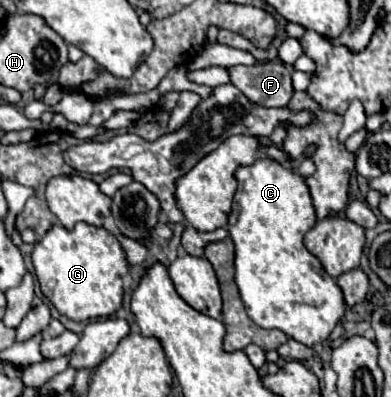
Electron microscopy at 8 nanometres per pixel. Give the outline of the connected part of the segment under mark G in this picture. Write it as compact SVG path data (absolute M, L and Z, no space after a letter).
M79 222L73 230L53 226L35 246L35 276L43 296L67 318L85 322L89 318L111 316L123 300L123 276L129 272L125 252L115 236L105 228Z

